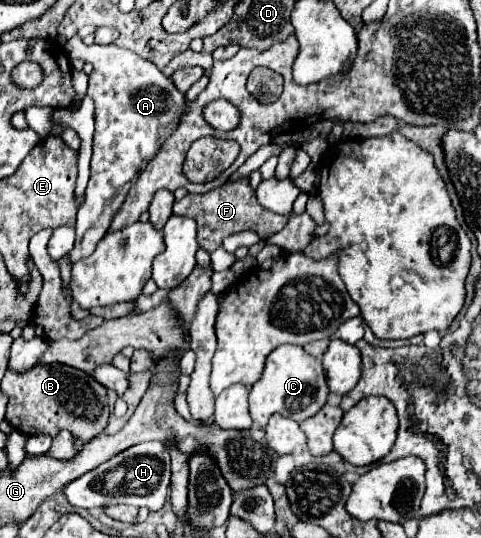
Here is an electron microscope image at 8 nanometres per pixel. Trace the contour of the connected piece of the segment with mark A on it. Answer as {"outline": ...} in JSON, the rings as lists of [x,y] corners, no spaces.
{"outline":[[[73,36],[65,44],[65,52],[70,60],[79,58],[93,64],[87,94],[95,100],[91,178],[85,190],[85,204],[77,212],[77,240],[69,252],[69,260],[75,264],[93,254],[97,242],[105,236],[115,210],[119,210],[125,194],[137,180],[137,174],[145,170],[149,158],[161,148],[167,132],[173,132],[187,104],[171,78],[167,78],[153,62],[127,48],[115,44],[85,46],[79,36]]]}

